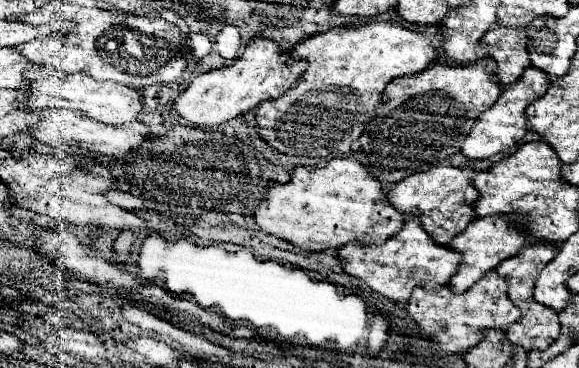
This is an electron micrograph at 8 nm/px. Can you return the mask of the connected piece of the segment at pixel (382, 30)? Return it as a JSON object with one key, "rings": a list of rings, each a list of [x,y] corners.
{"rings":[[[372,22],[372,26],[342,26],[310,36],[296,44],[290,50],[290,56],[294,60],[306,60],[308,68],[284,98],[262,102],[256,108],[258,136],[280,154],[328,158],[332,154],[348,154],[352,150],[352,144],[360,138],[366,122],[372,120],[372,112],[380,104],[380,94],[386,84],[398,76],[412,76],[424,70],[434,60],[436,48],[430,46],[424,34],[404,28],[400,22]]]}

